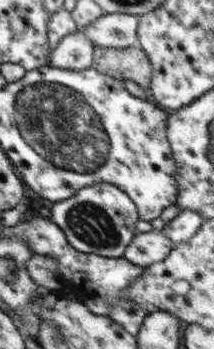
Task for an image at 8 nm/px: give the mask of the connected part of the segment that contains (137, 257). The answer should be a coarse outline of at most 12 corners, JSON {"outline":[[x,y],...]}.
{"outline":[[163,230],[136,233],[123,257],[146,268],[173,247]]}

